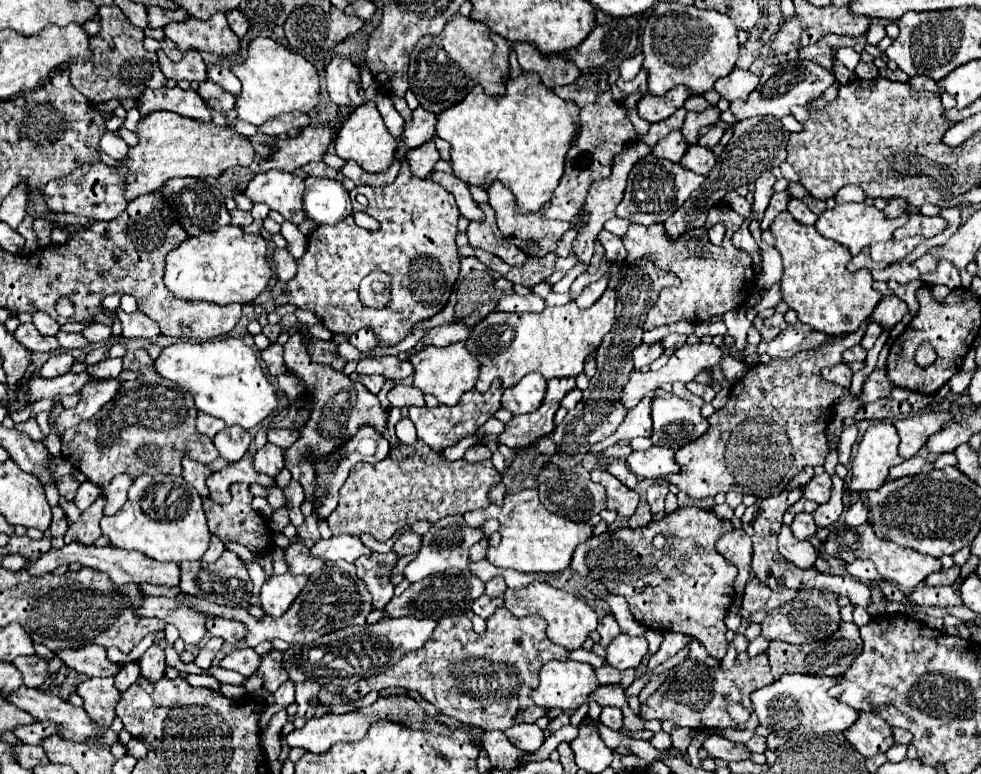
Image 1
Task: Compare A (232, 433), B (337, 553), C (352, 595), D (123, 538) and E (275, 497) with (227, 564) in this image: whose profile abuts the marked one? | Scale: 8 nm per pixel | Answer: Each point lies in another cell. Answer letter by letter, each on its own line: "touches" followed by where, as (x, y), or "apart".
A: apart
B: apart
C: touches (214, 602)
D: touches (190, 561)
E: apart

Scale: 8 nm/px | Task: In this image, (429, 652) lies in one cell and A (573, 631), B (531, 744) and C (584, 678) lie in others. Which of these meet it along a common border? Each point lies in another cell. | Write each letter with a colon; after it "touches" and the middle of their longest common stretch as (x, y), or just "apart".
A: touches (541, 618)
B: touches (519, 723)
C: touches (538, 683)

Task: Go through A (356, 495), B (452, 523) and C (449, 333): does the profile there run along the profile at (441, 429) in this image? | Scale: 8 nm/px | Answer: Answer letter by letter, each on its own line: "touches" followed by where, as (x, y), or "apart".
A: touches (428, 446)
B: apart
C: apart

